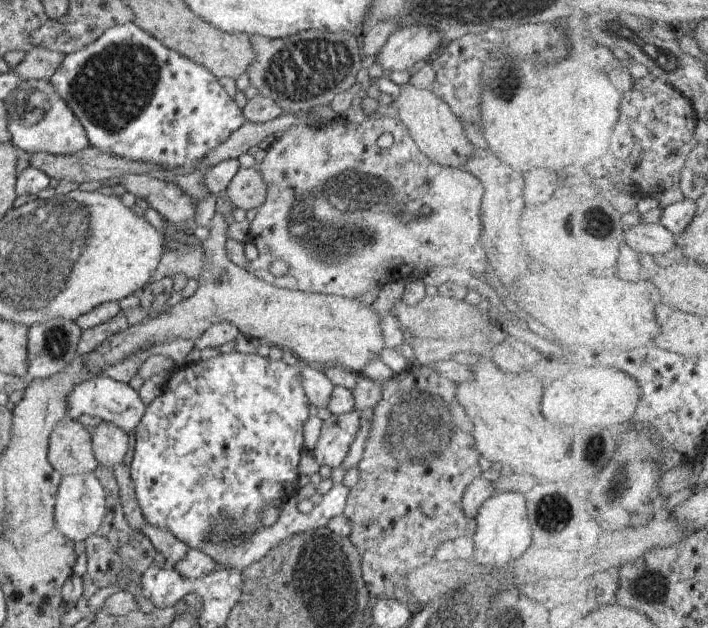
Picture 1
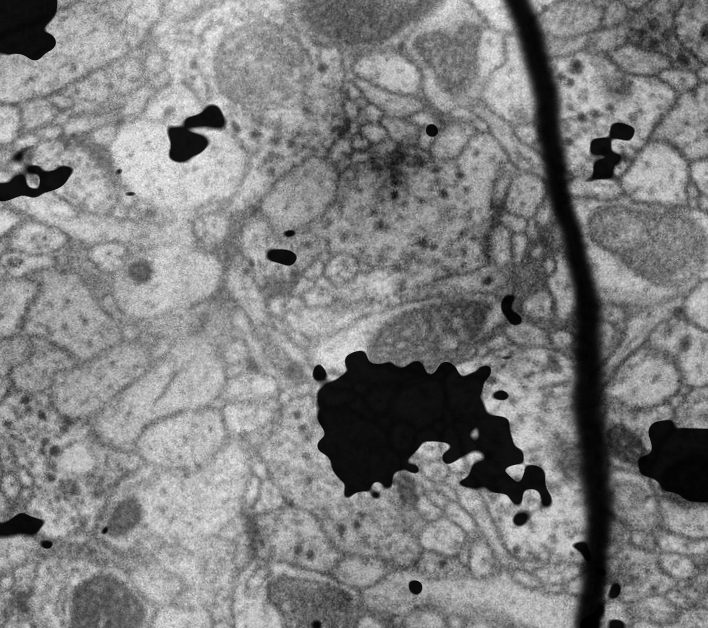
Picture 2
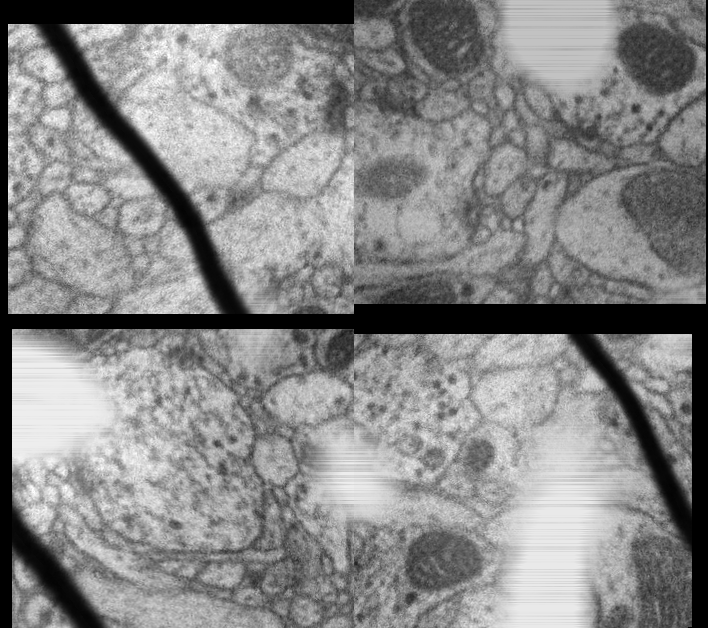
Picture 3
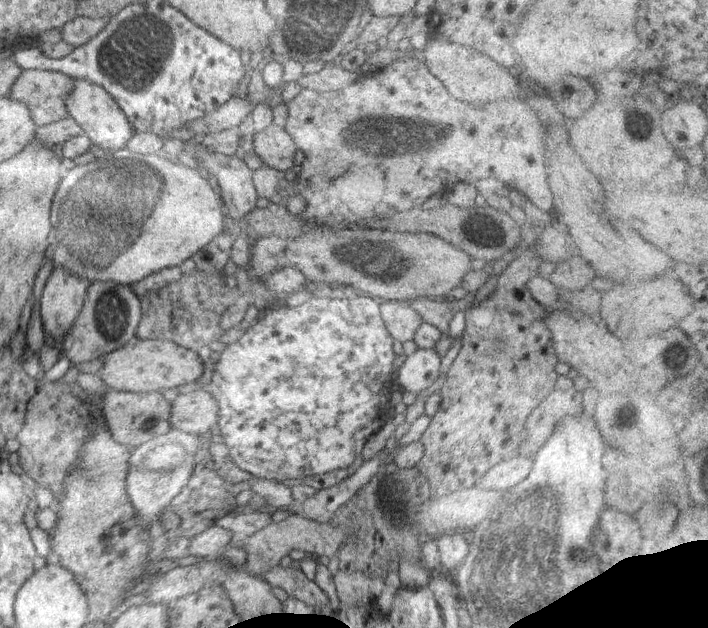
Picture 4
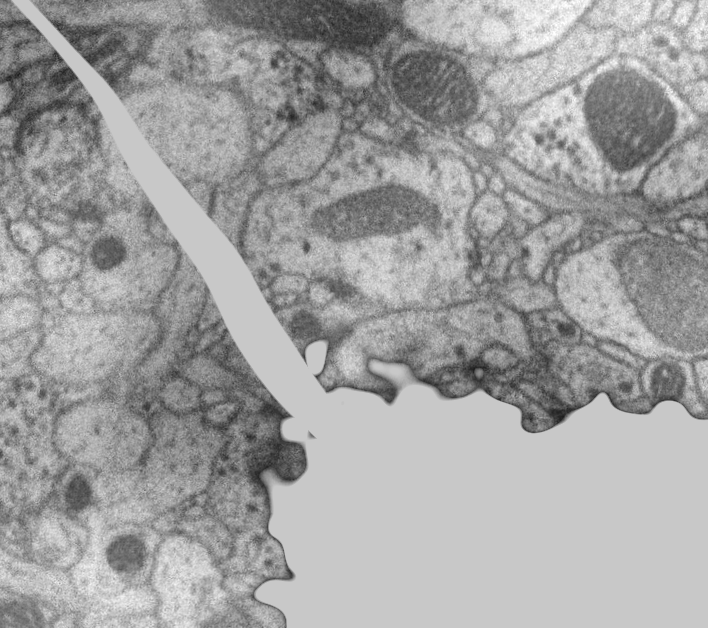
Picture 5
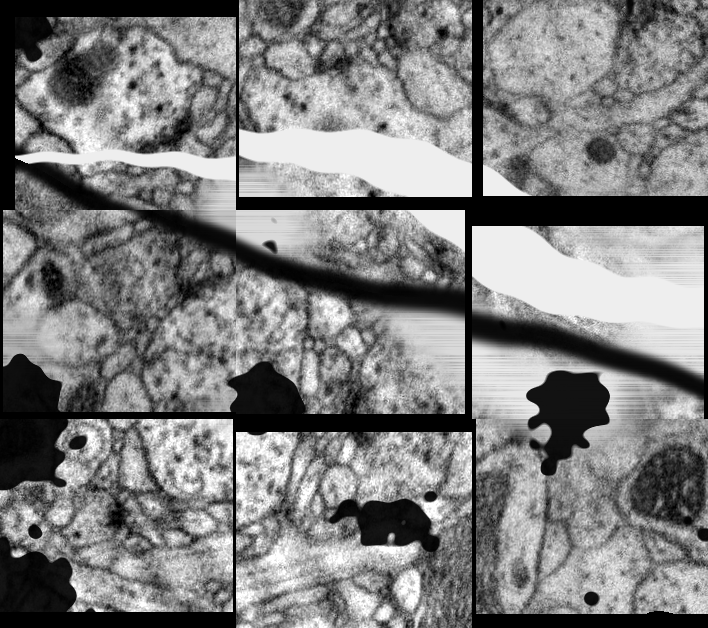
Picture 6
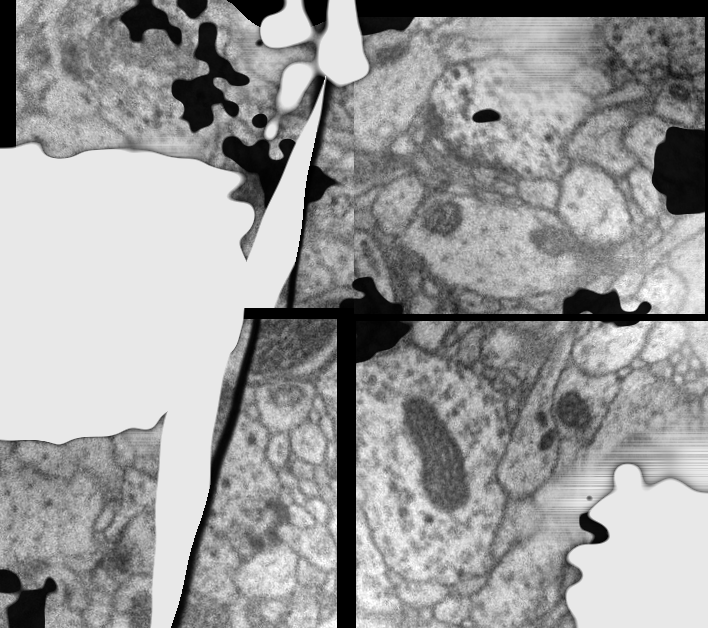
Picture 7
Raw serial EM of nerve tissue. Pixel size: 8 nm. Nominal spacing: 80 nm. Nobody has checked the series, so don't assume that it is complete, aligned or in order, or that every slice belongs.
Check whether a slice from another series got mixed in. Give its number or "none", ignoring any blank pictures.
none

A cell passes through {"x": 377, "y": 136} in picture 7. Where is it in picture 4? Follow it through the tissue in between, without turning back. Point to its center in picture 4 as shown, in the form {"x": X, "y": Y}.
{"x": 243, "y": 25}

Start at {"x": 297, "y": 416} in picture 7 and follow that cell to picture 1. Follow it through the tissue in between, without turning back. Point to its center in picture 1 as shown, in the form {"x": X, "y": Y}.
{"x": 315, "y": 387}

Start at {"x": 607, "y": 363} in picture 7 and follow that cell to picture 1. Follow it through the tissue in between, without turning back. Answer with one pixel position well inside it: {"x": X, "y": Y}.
{"x": 101, "y": 397}

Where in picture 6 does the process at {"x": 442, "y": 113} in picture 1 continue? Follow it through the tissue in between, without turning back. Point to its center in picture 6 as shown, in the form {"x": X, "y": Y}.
{"x": 429, "y": 87}

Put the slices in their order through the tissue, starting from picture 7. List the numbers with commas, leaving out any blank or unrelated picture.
7, 2, 6, 3, 4, 5, 1

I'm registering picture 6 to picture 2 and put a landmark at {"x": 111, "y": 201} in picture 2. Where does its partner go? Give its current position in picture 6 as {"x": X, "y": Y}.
{"x": 626, "y": 85}

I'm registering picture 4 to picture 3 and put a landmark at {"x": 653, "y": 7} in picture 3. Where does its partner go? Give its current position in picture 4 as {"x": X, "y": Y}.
{"x": 131, "y": 2}

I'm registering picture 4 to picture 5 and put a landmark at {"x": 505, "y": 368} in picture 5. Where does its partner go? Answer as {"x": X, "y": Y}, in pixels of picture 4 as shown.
{"x": 274, "y": 296}

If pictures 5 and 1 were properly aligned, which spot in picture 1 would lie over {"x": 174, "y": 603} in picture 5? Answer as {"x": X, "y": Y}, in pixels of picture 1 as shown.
{"x": 510, "y": 565}

